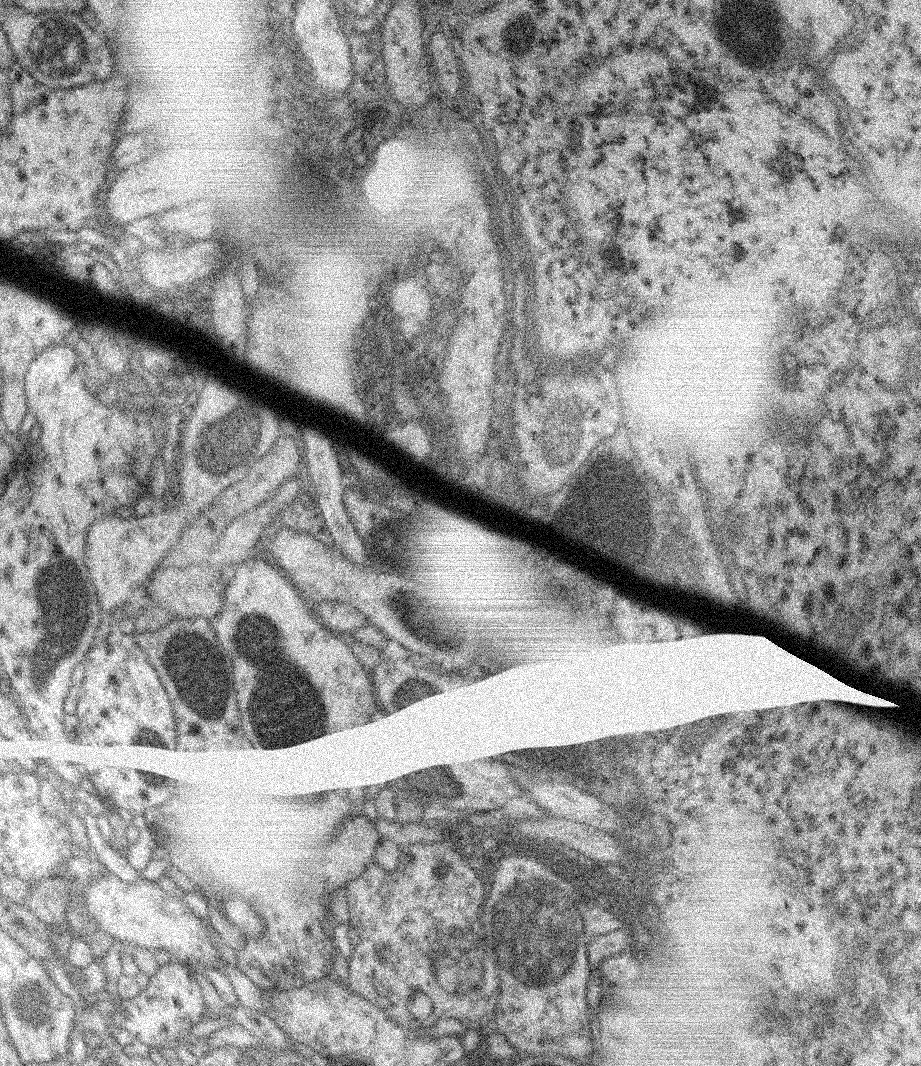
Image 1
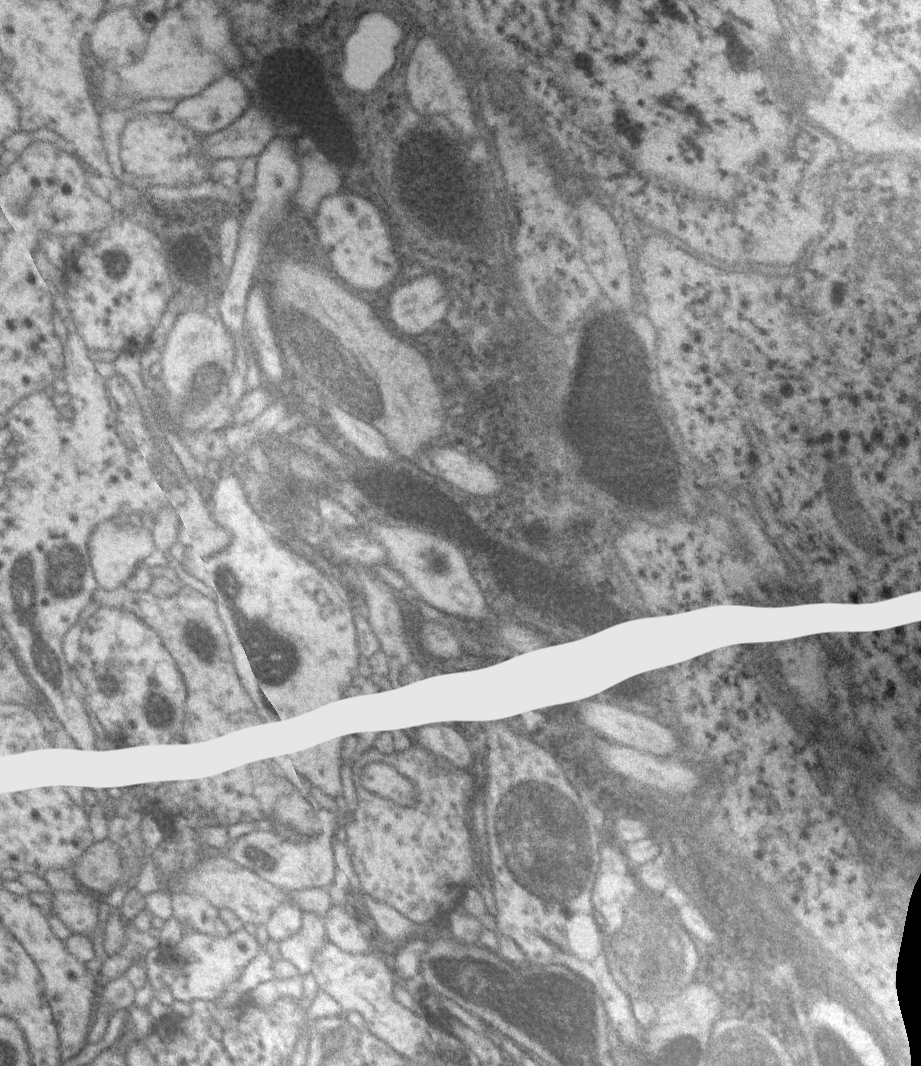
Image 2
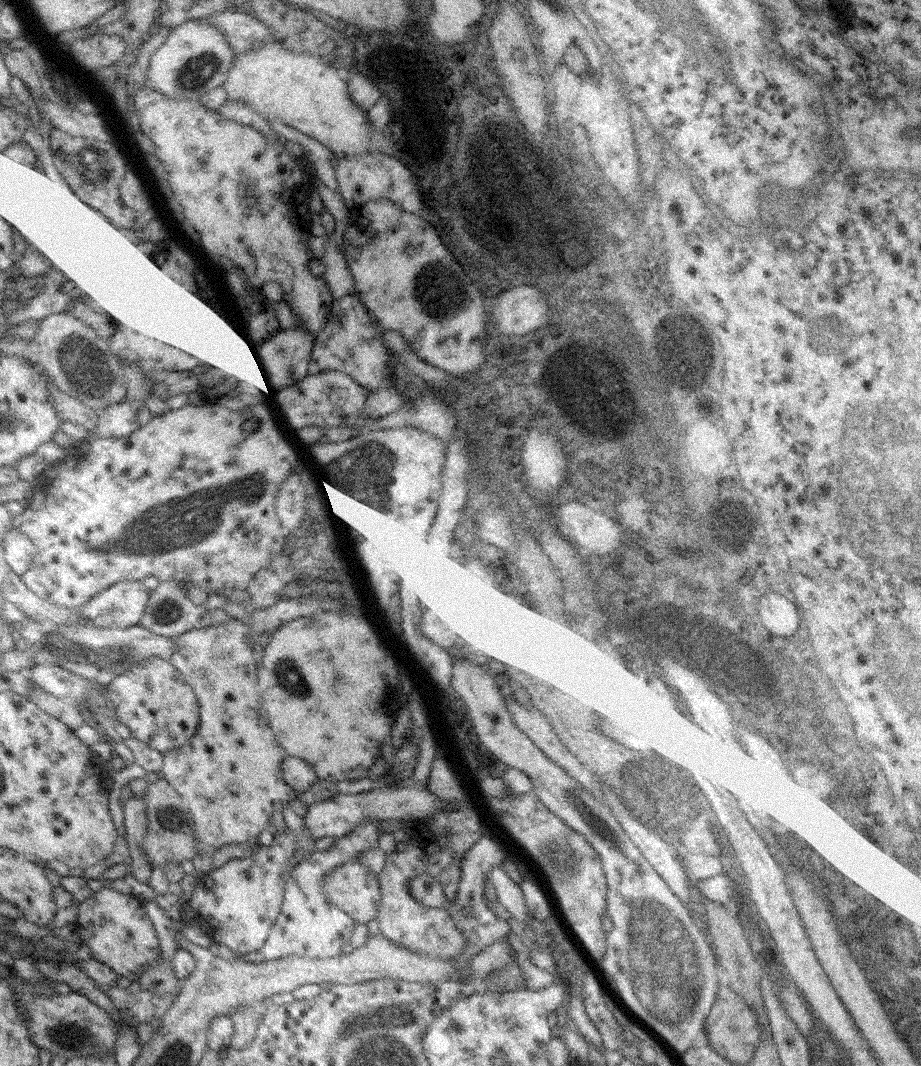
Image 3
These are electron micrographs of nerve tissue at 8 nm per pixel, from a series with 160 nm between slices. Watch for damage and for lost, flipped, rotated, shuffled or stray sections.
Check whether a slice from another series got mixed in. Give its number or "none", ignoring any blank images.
none

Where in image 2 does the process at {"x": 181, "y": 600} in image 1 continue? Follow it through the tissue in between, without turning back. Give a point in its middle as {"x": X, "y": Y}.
{"x": 192, "y": 527}

